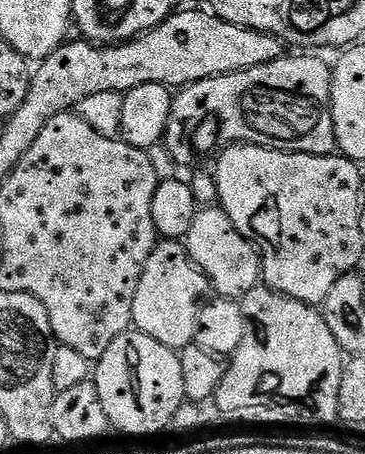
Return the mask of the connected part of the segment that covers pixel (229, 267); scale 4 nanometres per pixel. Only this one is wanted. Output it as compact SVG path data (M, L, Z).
M219 205L197 210L194 225L190 225L186 246L188 256L208 276L211 290L219 298L239 301L261 282L259 246L234 229L234 221L230 221L224 208Z

